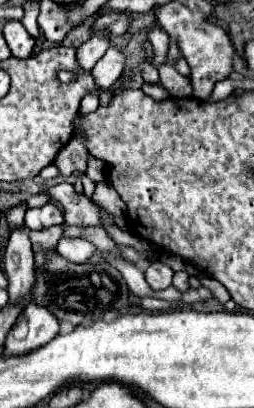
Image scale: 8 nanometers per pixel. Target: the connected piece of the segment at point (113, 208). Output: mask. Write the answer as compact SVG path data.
M99 182L97 188L95 188L93 198L95 198L95 202L99 202L107 212L111 212L117 218L127 212L125 202L121 200L121 196L117 194L117 190L109 182Z

